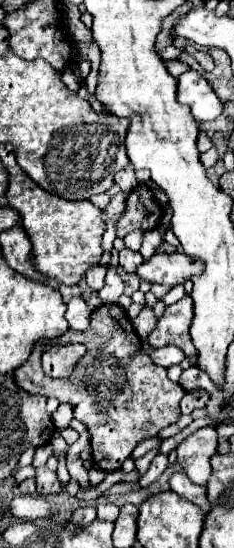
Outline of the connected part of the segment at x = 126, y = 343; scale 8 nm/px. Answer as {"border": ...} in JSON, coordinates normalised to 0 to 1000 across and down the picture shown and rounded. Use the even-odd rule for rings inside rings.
{"border":[[[436,557],[393,571],[385,597],[342,604],[342,626],[376,630],[376,644],[291,695],[188,684],[171,666],[171,626],[188,622],[162,622],[111,662],[77,670],[68,695],[120,717],[239,724],[256,735],[299,735],[333,768],[393,768],[385,812],[393,841],[419,856],[453,863],[504,859],[598,805],[667,797],[701,779],[761,768],[769,728],[795,714],[769,699],[709,688],[701,670],[658,666],[615,641],[590,641],[598,619],[513,557]]]}

